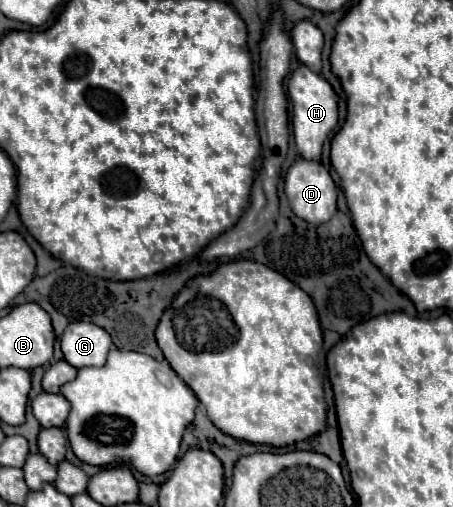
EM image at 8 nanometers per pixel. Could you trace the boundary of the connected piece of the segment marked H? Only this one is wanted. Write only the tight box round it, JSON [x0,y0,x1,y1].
[287,65,339,159]

